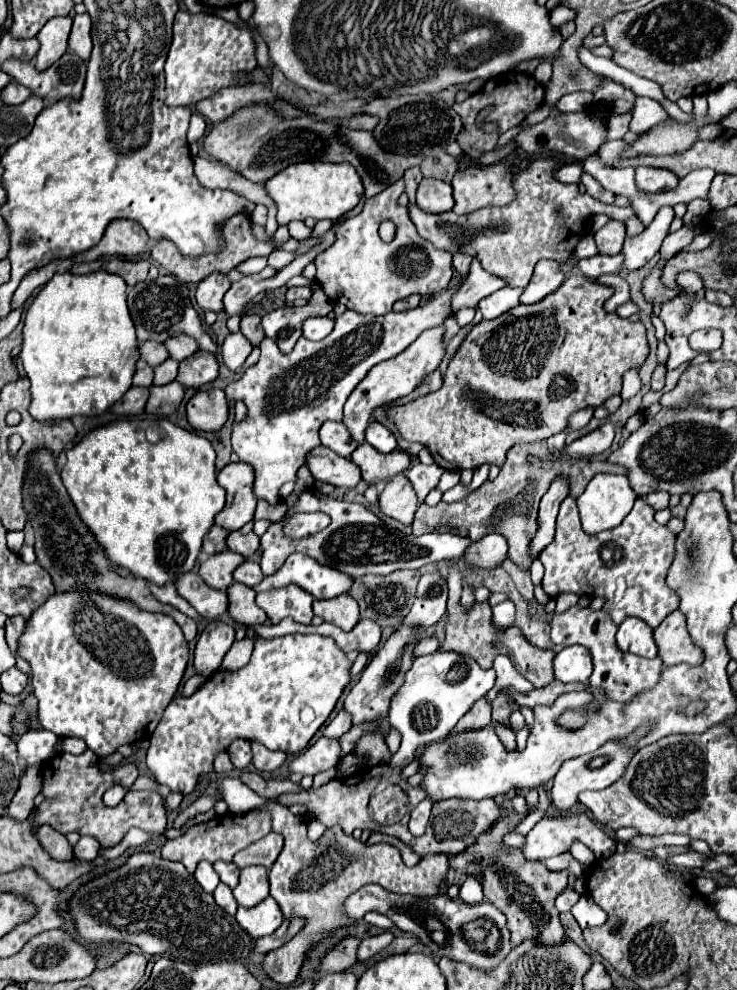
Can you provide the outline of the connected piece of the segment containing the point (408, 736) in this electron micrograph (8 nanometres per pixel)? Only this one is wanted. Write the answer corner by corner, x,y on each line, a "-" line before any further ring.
435,651
431,655
417,657
405,685
399,689
391,703
389,723
403,735
399,751
391,757
391,767
405,767
411,763
413,753
419,745
431,743
445,737
457,721
495,685
495,671
483,671
469,655
457,655
455,651

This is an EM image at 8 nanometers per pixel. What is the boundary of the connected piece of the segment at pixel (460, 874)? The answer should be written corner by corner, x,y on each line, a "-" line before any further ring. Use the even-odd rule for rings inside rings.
511,811
497,823
493,823
493,827
485,829
469,849
459,853
457,857
449,857
447,879
443,879
439,889
447,885
461,887
461,881
465,881
469,875
479,875
487,901
499,907
499,911
507,917
513,945
519,945
525,939
555,945
567,937
559,921
559,911
555,907
557,895
567,887
567,871
549,871
539,861
527,861
519,849
505,847
503,837
511,833
519,823
521,817
517,815
517,811

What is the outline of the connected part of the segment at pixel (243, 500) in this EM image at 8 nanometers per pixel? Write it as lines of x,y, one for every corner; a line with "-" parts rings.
229,463
219,471
217,481
227,491
227,503
217,513
215,525
227,531
237,531
245,523
253,521
257,505
257,497
253,495
253,479
255,471
247,463

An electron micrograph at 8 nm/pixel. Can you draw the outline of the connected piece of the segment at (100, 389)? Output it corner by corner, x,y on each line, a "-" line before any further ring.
97,271
91,275
53,275
53,279
43,287
43,291
27,309
21,361
27,377
31,379
29,413
33,419
55,423
63,419
73,419
75,415
93,417
107,411
131,387
135,363
139,361
139,343
127,309
125,281
105,271

